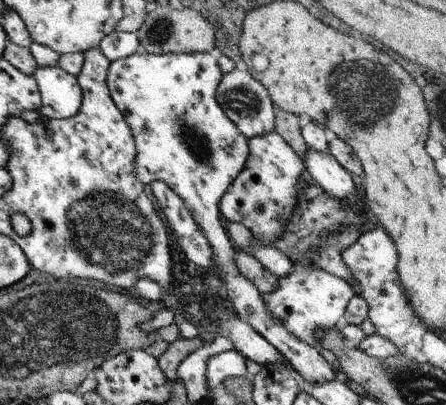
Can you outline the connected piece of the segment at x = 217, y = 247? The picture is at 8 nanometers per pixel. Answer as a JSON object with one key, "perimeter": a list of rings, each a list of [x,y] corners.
{"perimeter":[[[138,45],[136,52],[126,58],[109,63],[105,78],[110,98],[124,117],[131,132],[135,155],[133,174],[143,185],[152,181],[164,182],[194,219],[196,226],[210,245],[211,266],[223,284],[223,296],[232,302],[234,313],[249,324],[268,344],[271,344],[283,356],[284,360],[305,380],[311,383],[333,381],[334,372],[326,360],[318,354],[318,348],[298,340],[281,324],[278,324],[268,312],[258,289],[244,278],[235,263],[236,248],[228,237],[218,205],[222,195],[244,166],[248,156],[247,138],[228,120],[216,102],[215,90],[223,74],[216,64],[215,53],[166,53],[155,55],[147,53]]]}

